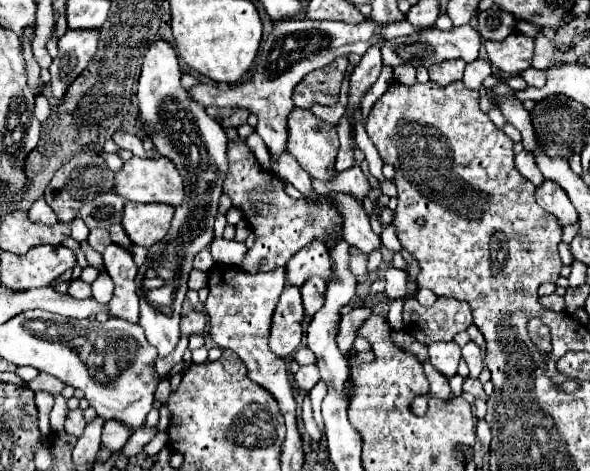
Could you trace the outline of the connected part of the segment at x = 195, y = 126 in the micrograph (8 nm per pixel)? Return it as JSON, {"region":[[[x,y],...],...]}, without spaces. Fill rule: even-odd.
{"region":[[[159,40],[155,42],[145,58],[143,68],[139,76],[139,112],[141,120],[145,122],[145,130],[149,138],[153,140],[159,156],[169,158],[175,168],[179,170],[183,184],[185,184],[185,198],[179,206],[175,206],[175,216],[171,222],[169,232],[163,240],[153,244],[147,250],[147,260],[139,268],[137,274],[137,294],[141,300],[141,318],[139,324],[145,330],[149,344],[153,344],[159,352],[159,356],[169,356],[177,342],[179,342],[179,320],[181,320],[181,304],[185,300],[187,292],[187,280],[189,272],[193,270],[193,258],[209,248],[213,242],[213,222],[219,208],[219,196],[223,194],[223,178],[227,174],[227,134],[225,128],[215,122],[201,104],[197,104],[189,92],[181,86],[183,70],[179,66],[177,54],[171,44]],[[179,142],[185,142],[187,152],[179,148]],[[171,286],[173,288],[173,304],[171,314],[163,314],[153,308],[153,304],[147,300],[147,292]]]}

